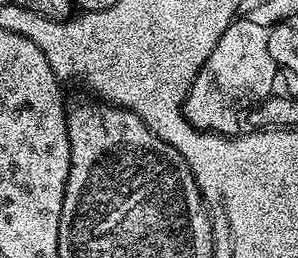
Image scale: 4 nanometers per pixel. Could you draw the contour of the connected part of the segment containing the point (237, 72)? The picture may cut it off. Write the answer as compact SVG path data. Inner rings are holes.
M238 18L234 19L230 26L225 29L224 35L220 36L212 54L208 56L204 70L207 75L210 74L214 82L216 90L214 101L202 102L201 83L197 82L190 86L190 90L182 103L182 114L198 130L227 136L233 136L241 131L240 120L242 120L243 115L244 92L255 85L252 78L254 72L260 72L260 66L266 66L266 38L264 38L264 34L258 34L252 30L256 30L254 24L242 22ZM242 30L250 32L248 38L244 38ZM228 94L234 94L236 101L229 103L226 100Z

